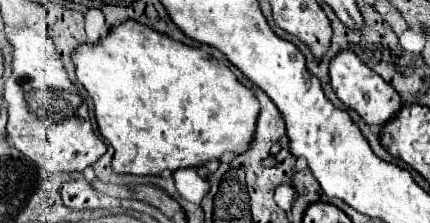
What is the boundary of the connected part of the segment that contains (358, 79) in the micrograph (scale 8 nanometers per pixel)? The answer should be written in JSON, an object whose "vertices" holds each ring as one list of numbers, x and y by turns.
{"vertices":[[344,50,340,54,336,54,330,62,330,80,332,80,332,88,336,92,336,96,354,112,358,112,358,116,376,128,384,128,390,120,396,118,396,114,402,110,402,98,400,94,386,84,382,78,378,78,378,74,374,74,354,52]]}

